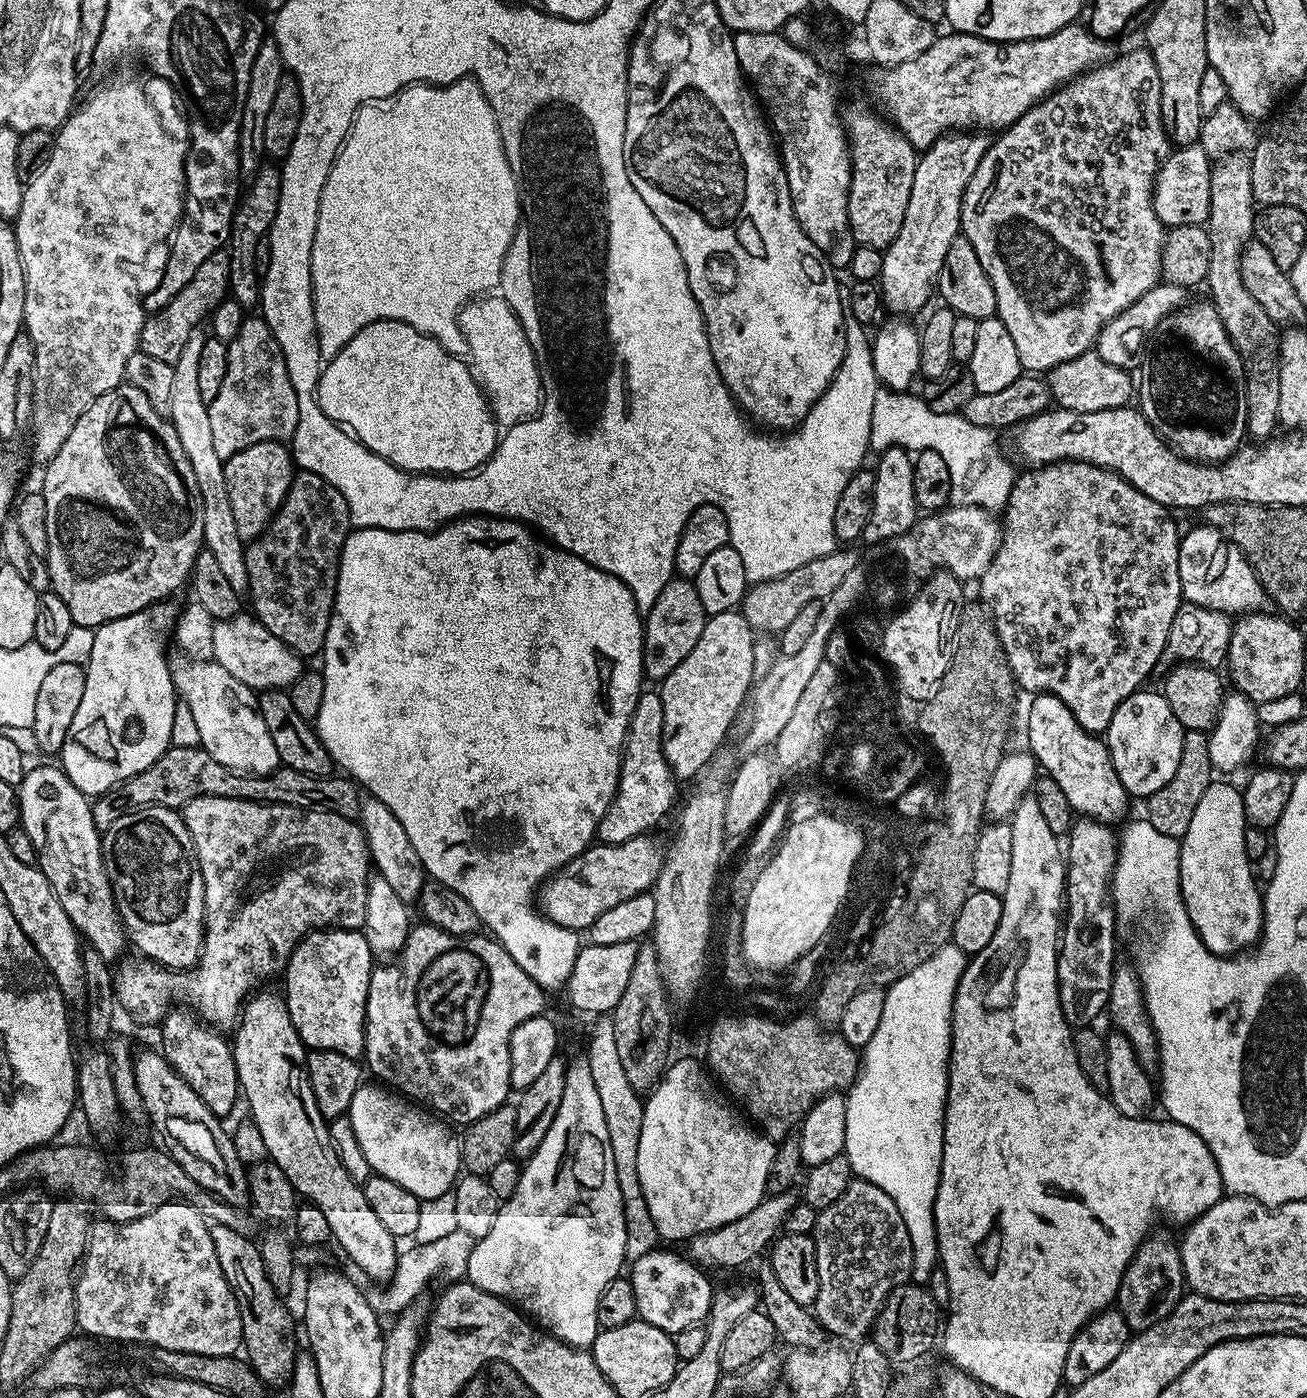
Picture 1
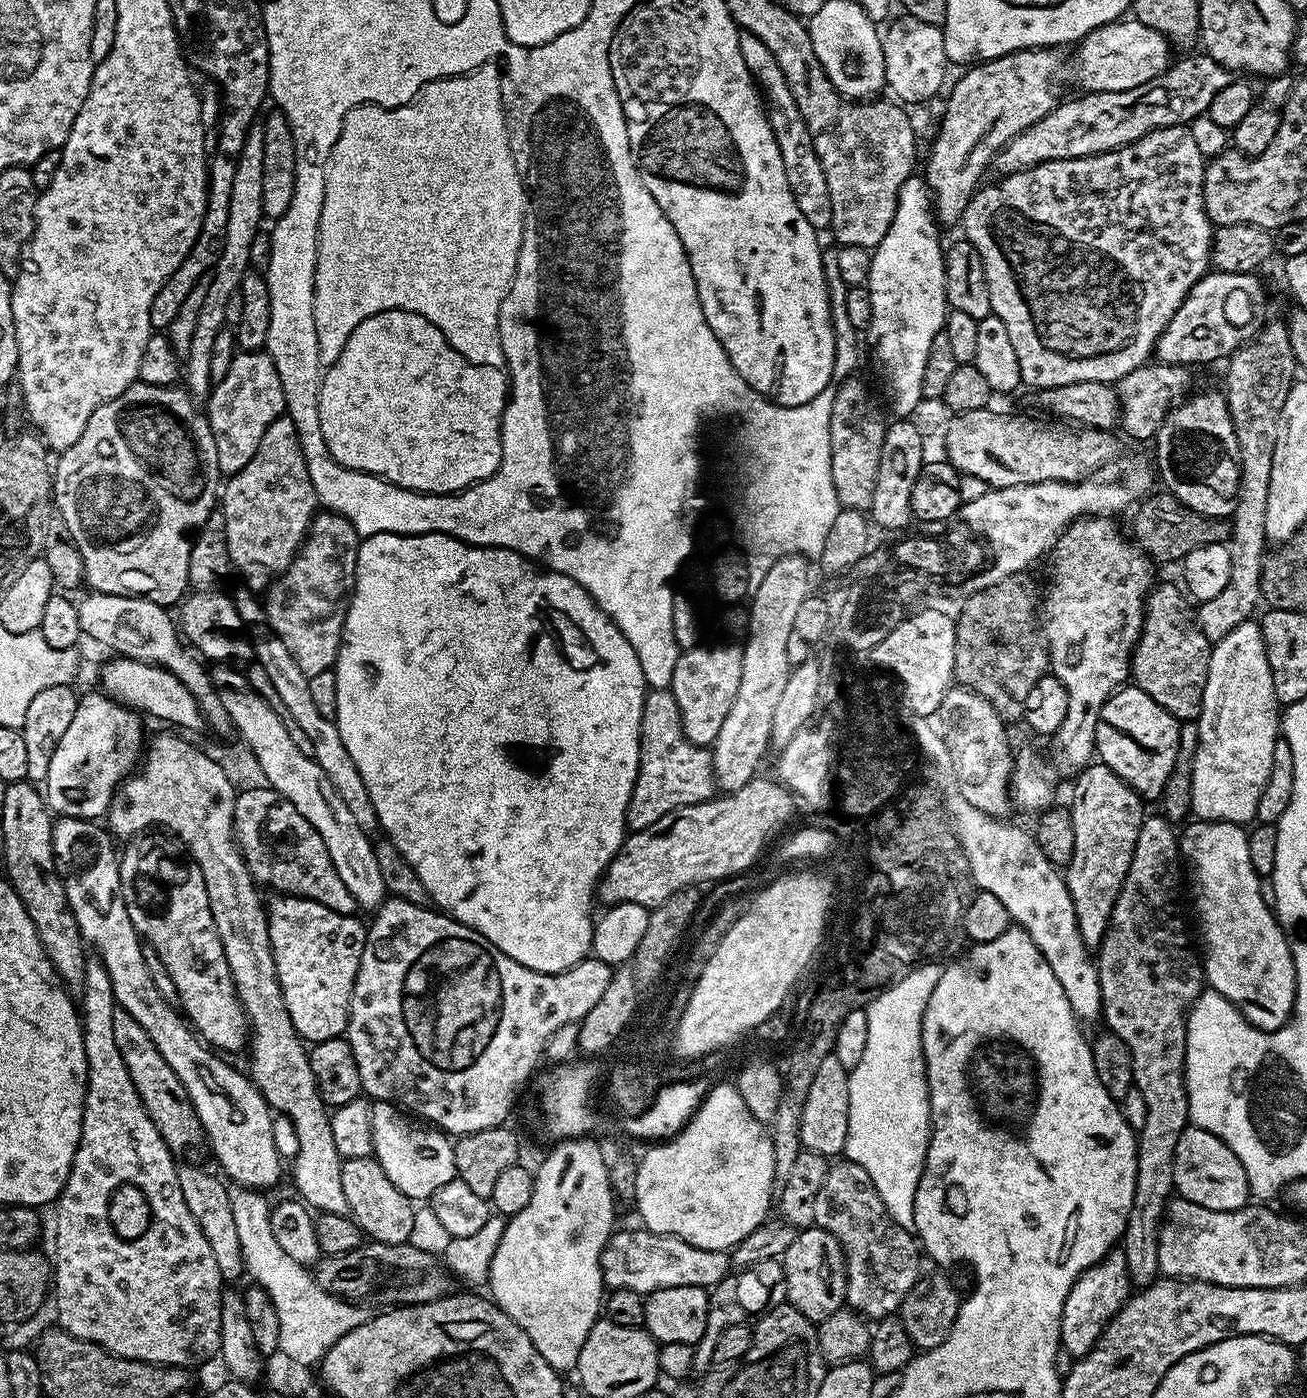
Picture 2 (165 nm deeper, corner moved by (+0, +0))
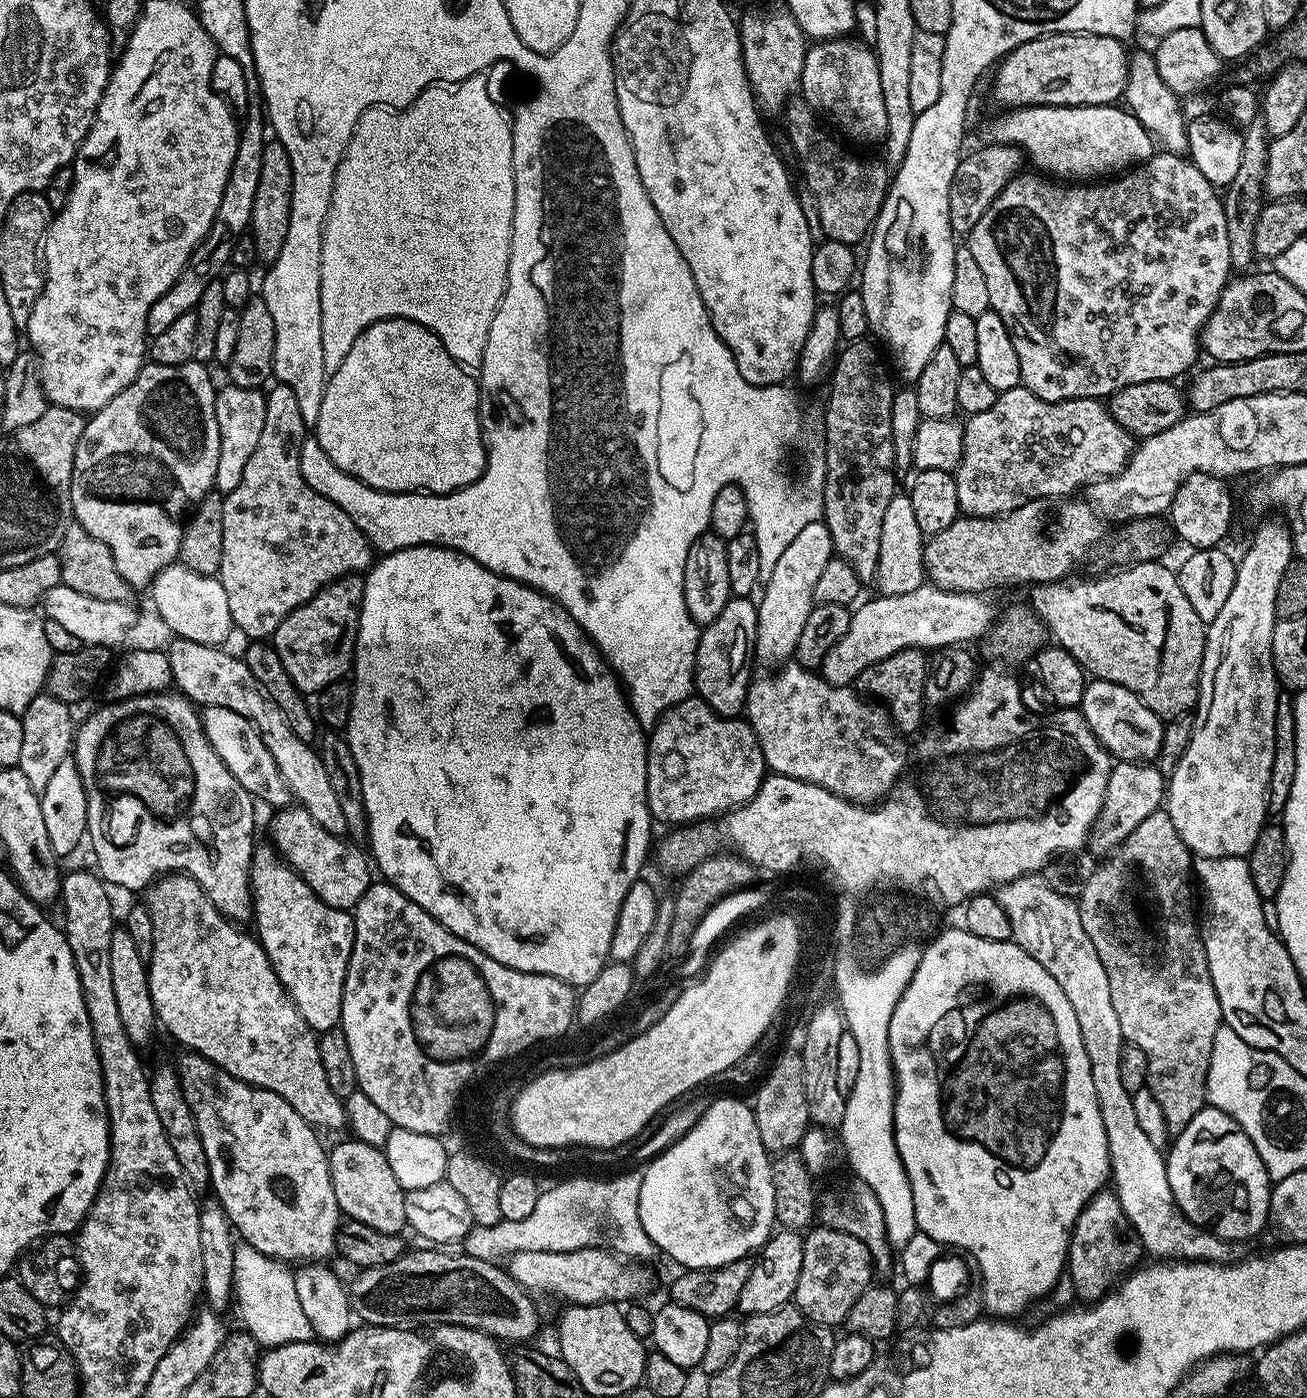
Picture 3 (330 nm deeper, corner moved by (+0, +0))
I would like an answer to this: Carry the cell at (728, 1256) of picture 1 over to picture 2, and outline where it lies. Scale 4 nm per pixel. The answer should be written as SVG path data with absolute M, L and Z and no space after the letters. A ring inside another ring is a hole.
M637 1226L628 1228L625 1232L613 1231L602 1250L600 1269L604 1275L604 1287L608 1290L621 1288L641 1294L649 1294L664 1287L680 1286L711 1290L717 1282L729 1275L730 1256L728 1252L702 1250L698 1246L690 1246L690 1242L677 1236L658 1234Z

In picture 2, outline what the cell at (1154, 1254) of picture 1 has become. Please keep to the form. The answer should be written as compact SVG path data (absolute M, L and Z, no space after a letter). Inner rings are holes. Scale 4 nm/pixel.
M1145 815L1142 826L1138 830L1138 842L1134 842L1134 858L1130 858L1130 870L1122 882L1122 890L1114 902L1114 910L1110 914L1110 922L1106 934L1102 938L1100 947L1095 953L1096 973L1100 983L1100 1007L1102 1009L1102 1020L1107 1031L1118 1034L1126 1046L1130 1046L1130 1058L1134 1066L1134 1078L1132 1083L1135 1091L1142 1094L1142 1102L1146 1102L1146 1122L1138 1130L1136 1137L1136 1189L1134 1190L1134 1202L1128 1215L1128 1221L1124 1227L1122 1237L1122 1250L1126 1254L1126 1266L1132 1279L1133 1285L1137 1289L1149 1288L1161 1275L1160 1263L1158 1262L1158 1238L1160 1237L1160 1226L1164 1223L1164 1209L1168 1207L1168 1201L1173 1199L1176 1183L1174 1182L1174 1162L1176 1161L1176 1147L1178 1138L1182 1138L1184 1129L1189 1127L1188 1118L1188 1095L1184 1085L1184 1063L1186 1062L1186 1034L1188 1033L1188 1021L1186 1019L1188 1009L1192 1003L1199 998L1201 992L1205 991L1206 981L1204 979L1204 966L1201 957L1192 949L1192 940L1188 937L1188 928L1184 925L1184 912L1180 909L1180 860L1182 864L1182 849L1178 839L1178 832L1174 829L1173 821L1163 815Z

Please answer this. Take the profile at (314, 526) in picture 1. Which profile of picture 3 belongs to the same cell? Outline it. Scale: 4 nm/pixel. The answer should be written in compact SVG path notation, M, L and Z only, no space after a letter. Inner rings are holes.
M360 574L342 576L325 586L318 594L314 594L314 598L310 598L293 610L270 637L270 642L278 650L278 658L282 658L282 666L286 666L286 674L290 674L298 691L305 694L319 694L323 688L330 686L330 682L343 680L351 673L356 658L356 635L360 625L363 597L364 576Z

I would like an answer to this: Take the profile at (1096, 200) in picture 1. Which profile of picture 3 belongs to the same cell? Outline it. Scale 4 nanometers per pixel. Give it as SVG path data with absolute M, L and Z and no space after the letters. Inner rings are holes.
M1167 150L1157 151L1143 164L1138 164L1135 168L1117 175L1115 178L1105 179L1103 182L1057 182L1055 179L1045 178L1040 174L1032 174L1036 176L1024 175L1018 174L1014 177L1002 190L1002 194L998 194L998 198L994 198L994 202L990 202L990 206L982 214L982 218L978 218L978 226L974 226L974 230L966 237L967 248L974 254L974 259L982 270L982 275L986 277L986 287L990 293L990 309L998 314L998 318L1002 318L1002 322L1006 322L1006 330L1014 342L1014 351L1018 353L1018 366L1020 367L1023 387L1029 388L1034 395L1043 400L1086 400L1089 398L1111 398L1118 390L1122 390L1126 386L1134 386L1134 382L1175 381L1180 378L1176 376L1182 375L1195 362L1196 355L1201 355L1200 333L1204 331L1204 323L1210 318L1212 311L1216 309L1218 298L1228 284L1230 273L1233 271L1230 262L1230 238L1226 238L1224 201L1218 188L1203 177L1202 171L1198 170L1198 166L1192 163L1187 155L1176 155Z

